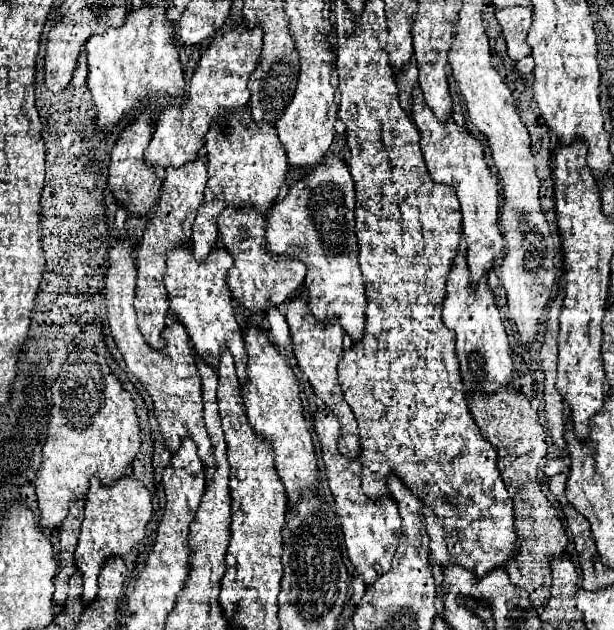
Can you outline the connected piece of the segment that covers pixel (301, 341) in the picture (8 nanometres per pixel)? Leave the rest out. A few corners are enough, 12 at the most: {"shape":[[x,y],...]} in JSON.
{"shape":[[301,297],[287,305],[297,363],[341,423],[339,451],[359,459],[353,411],[337,365],[343,331],[317,327]]}

